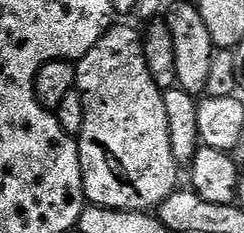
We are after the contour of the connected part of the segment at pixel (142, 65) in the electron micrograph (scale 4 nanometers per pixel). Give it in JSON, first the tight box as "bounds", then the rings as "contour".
{"bounds":[76,24,179,212],"contour":[[[114,24],[91,52],[76,63],[77,85],[85,102],[85,119],[77,147],[81,153],[81,175],[86,199],[108,210],[149,212],[178,189],[179,167],[171,152],[169,117],[163,108],[163,91],[155,84],[145,59],[145,43],[140,29]]]}

